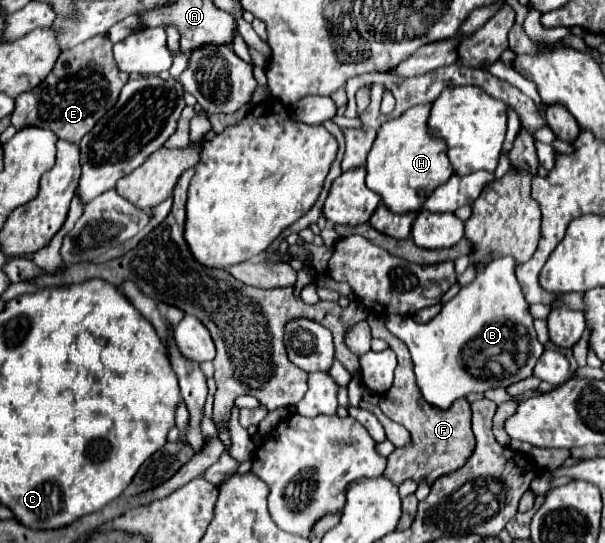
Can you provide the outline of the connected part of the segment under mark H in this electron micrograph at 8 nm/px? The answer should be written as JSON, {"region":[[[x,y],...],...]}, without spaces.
{"region":[[[430,104],[412,106],[396,120],[382,124],[368,154],[366,186],[382,196],[392,212],[418,212],[422,202],[452,176],[448,146],[442,138],[434,138],[428,130]]]}

